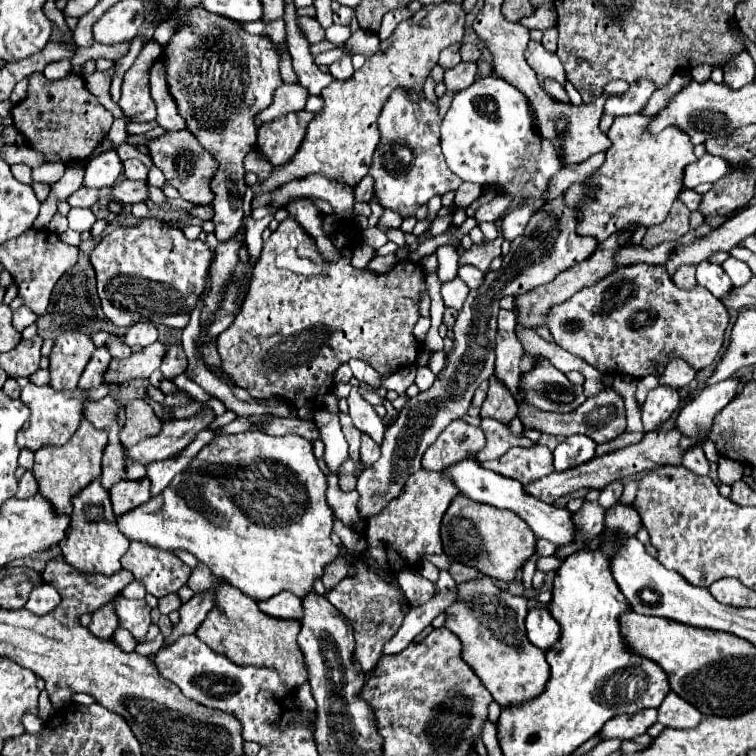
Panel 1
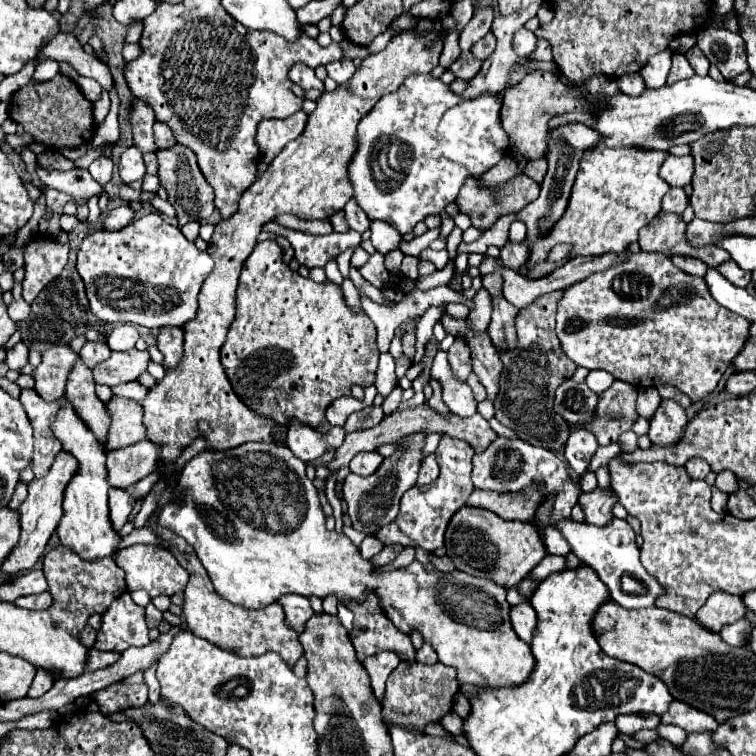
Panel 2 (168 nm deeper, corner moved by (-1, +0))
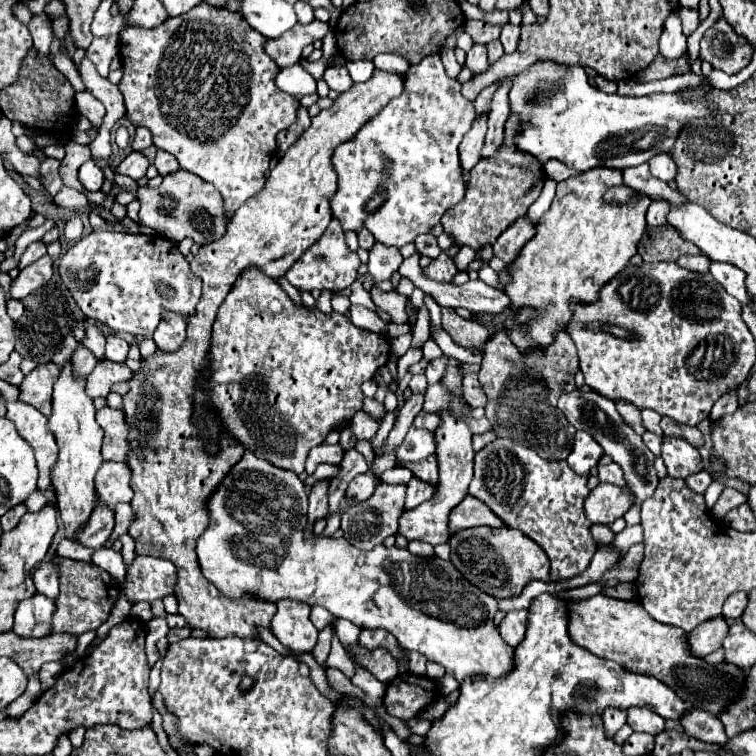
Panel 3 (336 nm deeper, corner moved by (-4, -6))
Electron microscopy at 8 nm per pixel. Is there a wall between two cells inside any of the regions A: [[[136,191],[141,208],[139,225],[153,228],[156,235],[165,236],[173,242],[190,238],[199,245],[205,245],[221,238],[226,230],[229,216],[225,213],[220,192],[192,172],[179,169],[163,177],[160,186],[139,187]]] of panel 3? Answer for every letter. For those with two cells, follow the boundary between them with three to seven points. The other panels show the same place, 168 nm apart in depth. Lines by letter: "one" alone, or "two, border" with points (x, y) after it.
A: one

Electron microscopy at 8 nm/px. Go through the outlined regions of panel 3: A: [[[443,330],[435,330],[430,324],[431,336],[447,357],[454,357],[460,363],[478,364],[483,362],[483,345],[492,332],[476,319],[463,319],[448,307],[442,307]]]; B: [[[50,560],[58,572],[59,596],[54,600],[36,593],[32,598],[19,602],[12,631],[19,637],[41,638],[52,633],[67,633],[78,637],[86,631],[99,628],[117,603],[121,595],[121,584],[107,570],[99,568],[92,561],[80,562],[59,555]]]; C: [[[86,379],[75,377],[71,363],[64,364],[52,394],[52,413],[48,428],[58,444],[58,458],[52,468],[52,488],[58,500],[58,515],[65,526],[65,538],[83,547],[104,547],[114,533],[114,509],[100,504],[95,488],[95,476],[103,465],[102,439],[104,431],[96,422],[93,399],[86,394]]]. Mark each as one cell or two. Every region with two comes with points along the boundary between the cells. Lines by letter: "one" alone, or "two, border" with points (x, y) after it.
A: two, border (443, 327), (456, 343), (471, 351), (481, 350)
B: two, border (55, 600), (55, 609), (51, 614), (50, 621), (52, 632)
C: two, border (99, 502), (90, 514), (85, 527), (77, 535), (78, 541)

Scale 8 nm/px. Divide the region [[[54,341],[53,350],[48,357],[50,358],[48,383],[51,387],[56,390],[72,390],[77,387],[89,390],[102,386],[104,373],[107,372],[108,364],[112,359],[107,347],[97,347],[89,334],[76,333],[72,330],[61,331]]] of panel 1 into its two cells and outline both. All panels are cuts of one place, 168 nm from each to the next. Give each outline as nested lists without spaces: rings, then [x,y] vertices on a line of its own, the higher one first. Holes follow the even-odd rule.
[[[72,330],[61,331],[54,341],[53,350],[48,357],[50,358],[48,383],[56,390],[77,388],[79,377],[98,347],[89,334],[76,333]]]
[[[105,346],[95,349],[91,360],[88,360],[87,367],[79,377],[78,388],[89,390],[98,388],[104,383],[104,373],[107,372],[108,364],[111,362],[111,354]]]

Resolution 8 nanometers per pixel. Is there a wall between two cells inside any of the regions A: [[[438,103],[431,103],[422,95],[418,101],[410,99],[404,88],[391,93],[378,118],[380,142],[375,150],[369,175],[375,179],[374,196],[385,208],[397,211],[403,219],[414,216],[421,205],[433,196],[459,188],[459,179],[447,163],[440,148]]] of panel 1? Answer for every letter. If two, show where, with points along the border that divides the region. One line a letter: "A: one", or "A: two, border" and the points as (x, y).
A: one

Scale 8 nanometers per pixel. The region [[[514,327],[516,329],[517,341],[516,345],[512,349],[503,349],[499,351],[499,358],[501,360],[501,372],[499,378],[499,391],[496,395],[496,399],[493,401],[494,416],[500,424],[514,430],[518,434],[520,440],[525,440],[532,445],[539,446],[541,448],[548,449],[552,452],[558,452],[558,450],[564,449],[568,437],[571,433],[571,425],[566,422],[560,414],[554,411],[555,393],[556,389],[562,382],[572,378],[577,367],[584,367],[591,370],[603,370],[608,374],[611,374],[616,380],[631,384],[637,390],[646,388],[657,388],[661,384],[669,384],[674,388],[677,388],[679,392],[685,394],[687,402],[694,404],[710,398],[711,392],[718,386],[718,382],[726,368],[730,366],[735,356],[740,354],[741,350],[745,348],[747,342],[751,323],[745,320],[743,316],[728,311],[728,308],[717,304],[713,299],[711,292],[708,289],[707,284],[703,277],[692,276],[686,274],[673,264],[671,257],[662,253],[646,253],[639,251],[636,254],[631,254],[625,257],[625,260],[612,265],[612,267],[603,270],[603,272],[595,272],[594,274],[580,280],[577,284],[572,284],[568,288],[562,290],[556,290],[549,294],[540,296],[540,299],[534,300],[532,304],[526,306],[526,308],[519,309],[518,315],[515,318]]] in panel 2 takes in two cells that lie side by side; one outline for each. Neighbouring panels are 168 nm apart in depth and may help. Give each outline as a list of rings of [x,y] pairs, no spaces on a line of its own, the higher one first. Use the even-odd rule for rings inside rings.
[[[641,251],[636,254],[629,253],[624,261],[612,265],[603,272],[595,272],[585,280],[580,280],[577,284],[572,284],[572,286],[564,289],[557,302],[555,316],[555,329],[561,342],[561,348],[569,356],[569,360],[576,363],[577,367],[584,367],[589,371],[606,371],[616,380],[631,384],[637,390],[649,387],[658,389],[661,384],[669,384],[669,386],[677,388],[679,392],[685,394],[687,402],[692,404],[710,398],[711,392],[718,386],[718,382],[724,376],[726,368],[730,366],[734,357],[738,356],[741,350],[745,348],[750,327],[751,323],[745,320],[743,316],[732,313],[732,311],[728,311],[728,308],[716,303],[703,277],[688,275],[686,272],[681,271],[680,268],[673,264],[671,257],[666,256],[666,254]]]
[[[562,290],[544,294],[526,308],[519,309],[514,323],[516,345],[499,351],[499,391],[493,401],[493,418],[514,430],[520,440],[552,452],[564,449],[571,433],[570,423],[554,411],[556,389],[562,382],[571,379],[577,368],[561,348],[555,329],[557,302],[562,294]]]

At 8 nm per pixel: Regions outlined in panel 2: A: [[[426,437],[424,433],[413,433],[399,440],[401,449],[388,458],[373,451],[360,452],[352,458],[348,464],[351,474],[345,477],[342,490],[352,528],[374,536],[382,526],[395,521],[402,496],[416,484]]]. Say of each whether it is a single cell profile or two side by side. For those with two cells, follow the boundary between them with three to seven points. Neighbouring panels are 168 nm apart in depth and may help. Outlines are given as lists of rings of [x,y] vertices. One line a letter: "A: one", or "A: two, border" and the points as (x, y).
A: two, border (385, 457), (382, 463), (369, 475), (363, 476), (351, 473)

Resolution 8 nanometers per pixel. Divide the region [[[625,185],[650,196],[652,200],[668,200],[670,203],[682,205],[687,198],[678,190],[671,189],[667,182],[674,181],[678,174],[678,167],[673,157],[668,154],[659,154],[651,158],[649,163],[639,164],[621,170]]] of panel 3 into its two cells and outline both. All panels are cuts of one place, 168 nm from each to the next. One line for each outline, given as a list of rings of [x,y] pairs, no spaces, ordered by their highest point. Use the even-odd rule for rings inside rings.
[[[670,153],[656,155],[656,157],[651,158],[648,164],[652,176],[663,182],[674,181],[678,174],[677,164],[674,158],[670,157]]]
[[[647,162],[639,164],[639,166],[624,168],[621,171],[625,185],[643,195],[650,196],[652,200],[668,200],[676,205],[687,202],[687,198],[678,190],[671,189],[666,182],[652,176]]]

